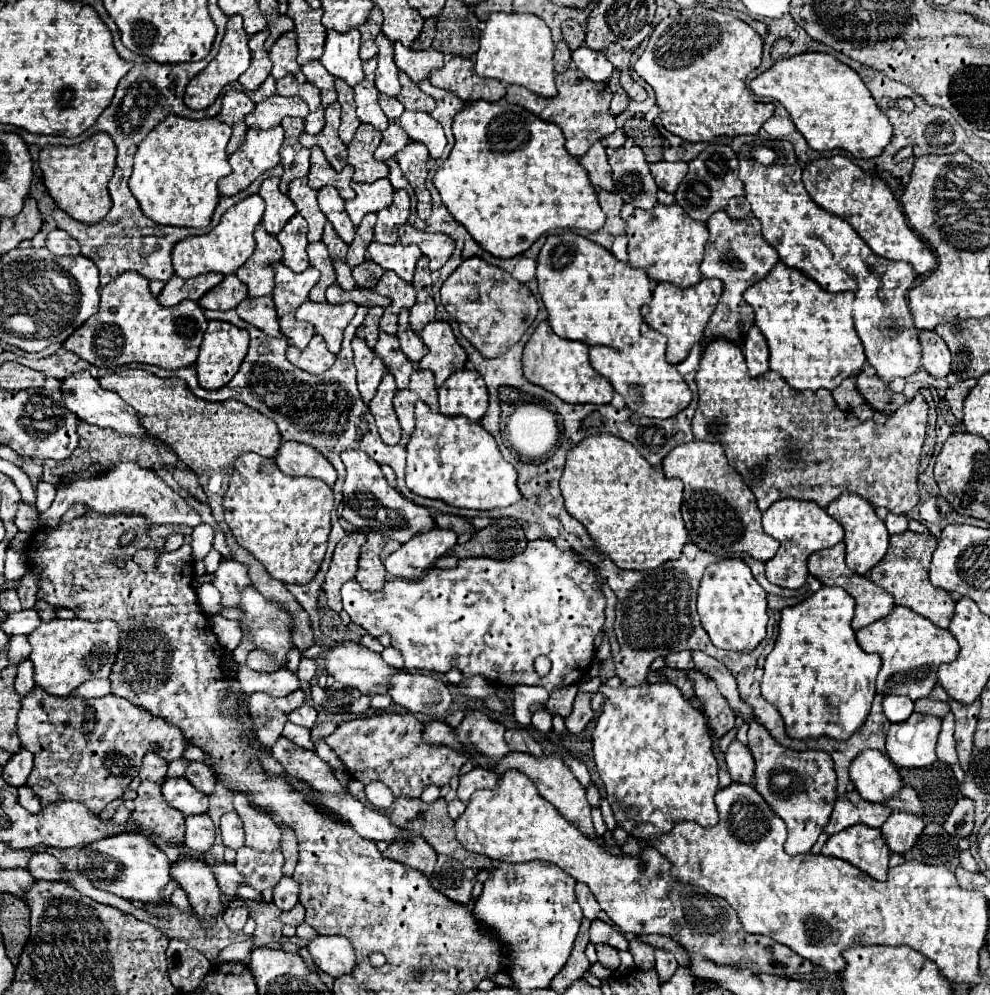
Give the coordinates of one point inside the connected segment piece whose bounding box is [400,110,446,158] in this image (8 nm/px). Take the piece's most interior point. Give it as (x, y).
(420, 126)

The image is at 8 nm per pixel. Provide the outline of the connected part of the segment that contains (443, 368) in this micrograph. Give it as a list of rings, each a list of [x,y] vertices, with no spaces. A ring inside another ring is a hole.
[[[440,320],[430,322],[420,332],[420,338],[430,352],[418,362],[418,368],[432,370],[436,376],[436,386],[440,388],[450,374],[464,368],[466,352],[458,344],[448,322],[440,322]]]

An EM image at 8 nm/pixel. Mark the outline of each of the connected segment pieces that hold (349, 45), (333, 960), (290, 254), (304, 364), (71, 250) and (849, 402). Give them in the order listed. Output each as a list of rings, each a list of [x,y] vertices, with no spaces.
[[[350,28],[348,32],[328,30],[326,50],[320,62],[332,76],[342,78],[350,86],[356,86],[364,78],[358,48],[360,48],[358,28]]]
[[[314,936],[306,950],[318,968],[330,976],[350,974],[354,968],[354,950],[342,936]]]
[[[296,214],[292,216],[292,220],[282,228],[280,234],[276,234],[278,242],[284,248],[284,258],[282,262],[292,270],[292,272],[304,272],[310,264],[308,264],[308,254],[306,254],[306,232],[308,232],[308,224],[306,220]]]
[[[314,334],[314,338],[310,340],[310,344],[304,350],[290,346],[286,356],[294,366],[298,366],[310,374],[322,374],[336,362],[336,356],[326,348],[324,338],[318,334]]]
[[[58,228],[48,232],[46,248],[52,250],[54,254],[58,254],[58,256],[76,256],[76,254],[80,254],[78,242],[74,242],[74,238],[66,230],[58,230]]]
[[[846,378],[842,382],[842,386],[838,386],[834,392],[832,392],[838,408],[842,410],[852,410],[856,406],[860,406],[864,400],[860,398],[858,390],[856,390],[856,384],[854,384],[854,378]]]

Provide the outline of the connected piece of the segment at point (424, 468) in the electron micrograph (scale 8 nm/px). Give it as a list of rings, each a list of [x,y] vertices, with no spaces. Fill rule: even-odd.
[[[424,402],[416,404],[416,430],[406,446],[406,486],[426,498],[444,500],[450,506],[492,510],[520,500],[516,470],[500,454],[496,440],[478,422],[462,416],[434,414]]]

